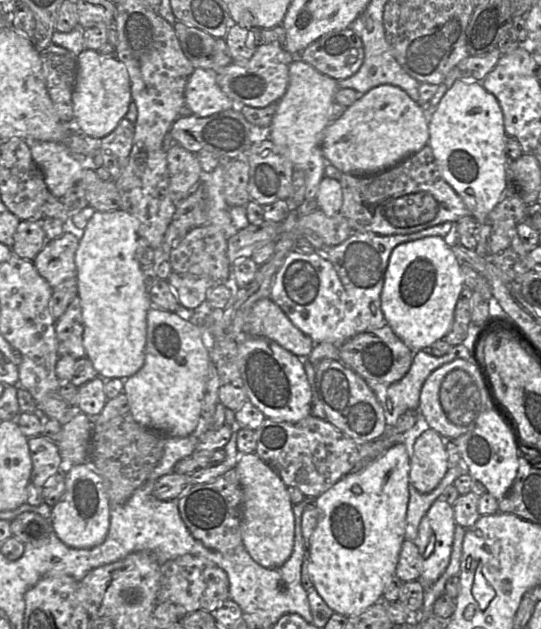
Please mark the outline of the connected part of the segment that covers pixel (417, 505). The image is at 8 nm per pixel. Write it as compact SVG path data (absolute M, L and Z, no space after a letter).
M409 482L409 502L406 515L405 540L415 541L421 519L446 487L438 487L430 493L422 494Z

